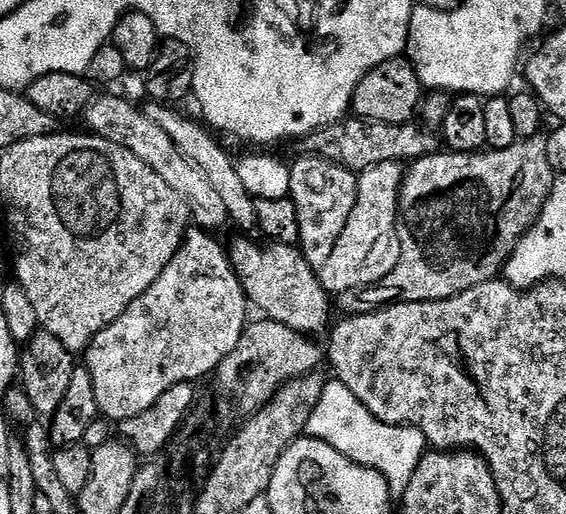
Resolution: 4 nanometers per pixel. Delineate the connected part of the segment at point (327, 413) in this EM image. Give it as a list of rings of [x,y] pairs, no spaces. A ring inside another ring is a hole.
[[[339,381],[325,382],[322,401],[318,405],[318,409],[314,409],[312,418],[315,438],[339,445],[355,463],[361,463],[363,467],[374,467],[376,470],[384,472],[384,476],[388,479],[388,486],[400,493],[403,493],[410,485],[410,477],[414,477],[414,471],[418,469],[420,459],[426,454],[426,440],[421,431],[407,425],[383,423],[345,383]]]

